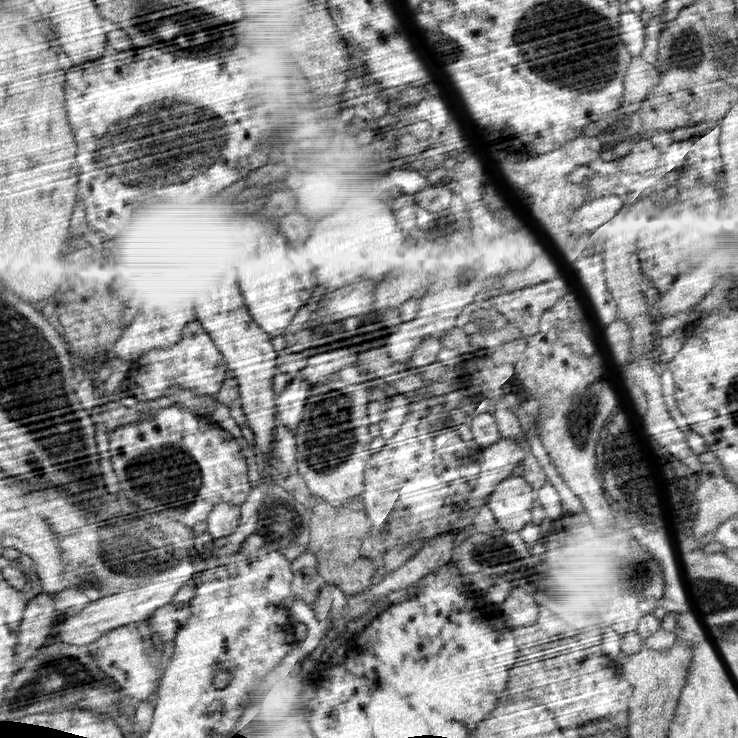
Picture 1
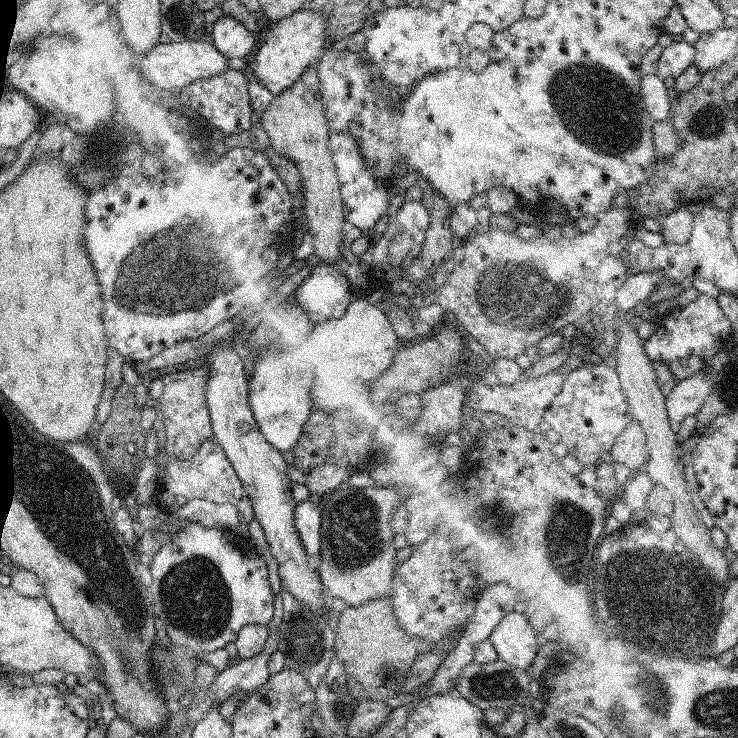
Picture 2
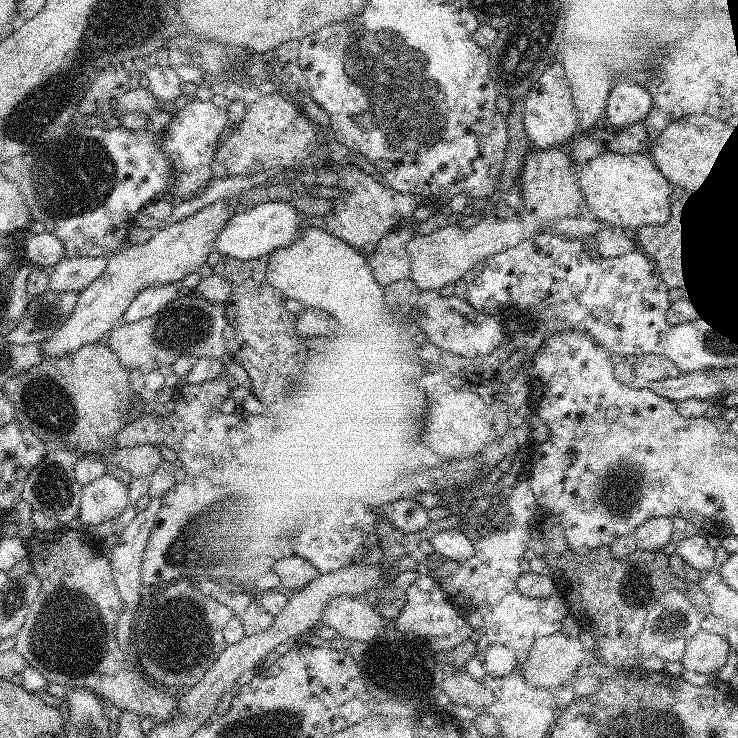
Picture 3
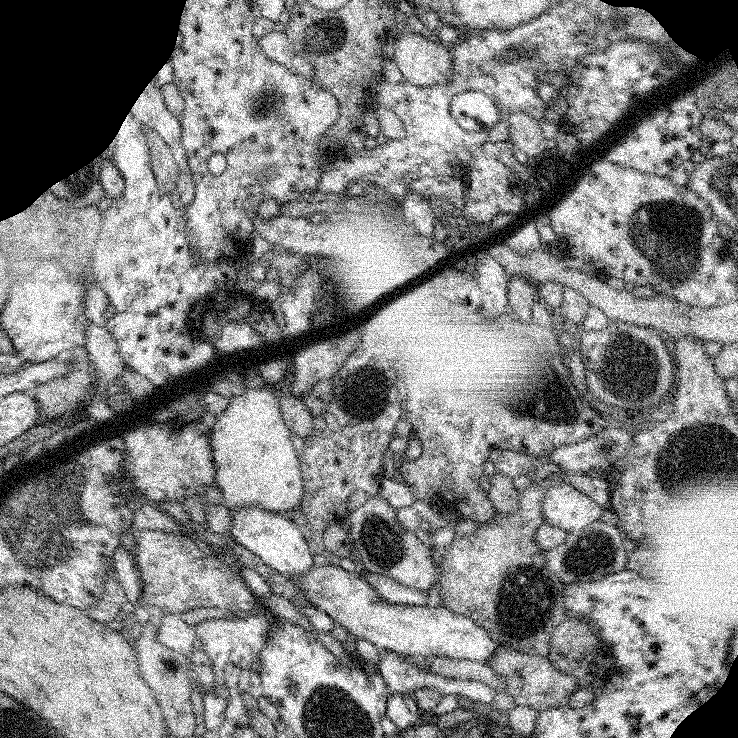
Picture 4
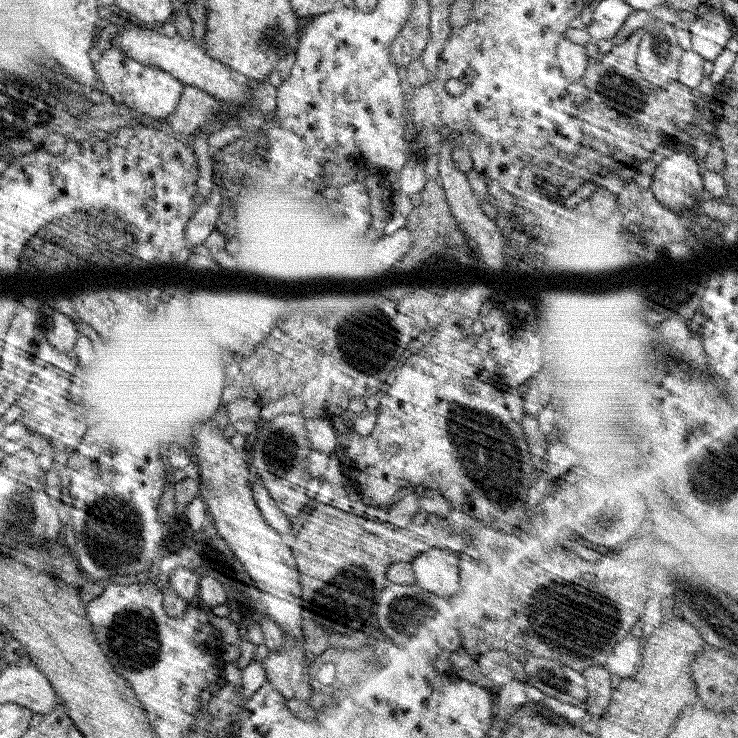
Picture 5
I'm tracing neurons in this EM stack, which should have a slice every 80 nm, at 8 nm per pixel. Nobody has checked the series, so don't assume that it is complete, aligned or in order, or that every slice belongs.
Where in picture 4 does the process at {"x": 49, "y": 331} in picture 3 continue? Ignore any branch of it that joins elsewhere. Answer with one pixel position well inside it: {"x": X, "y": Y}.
{"x": 443, "y": 666}

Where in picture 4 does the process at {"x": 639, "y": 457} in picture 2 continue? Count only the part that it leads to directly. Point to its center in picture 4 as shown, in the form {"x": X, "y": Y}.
{"x": 521, "y": 296}

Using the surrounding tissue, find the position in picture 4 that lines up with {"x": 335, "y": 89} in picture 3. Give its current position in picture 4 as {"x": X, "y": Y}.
{"x": 94, "y": 549}

